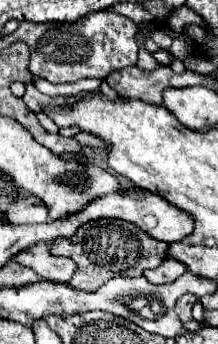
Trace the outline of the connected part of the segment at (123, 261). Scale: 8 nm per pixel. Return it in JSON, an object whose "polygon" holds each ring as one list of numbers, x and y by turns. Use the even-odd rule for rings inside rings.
{"polygon":[[93,220,83,224,71,238,57,238,51,252,55,256,73,258,79,268,69,284,91,292,115,276,141,276,143,270,157,268,161,264,161,256,167,252,167,244,153,240,147,232,123,220]]}

